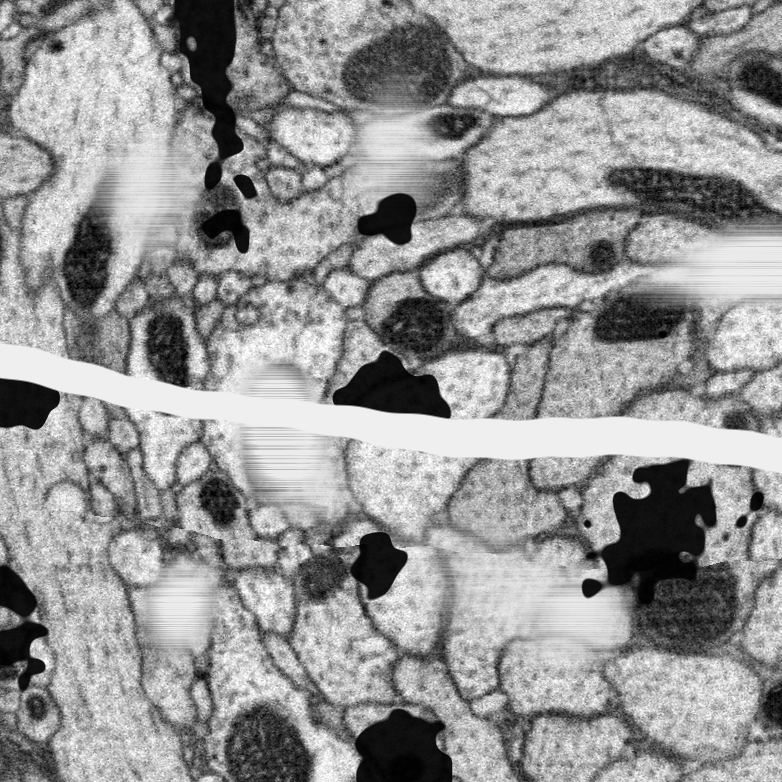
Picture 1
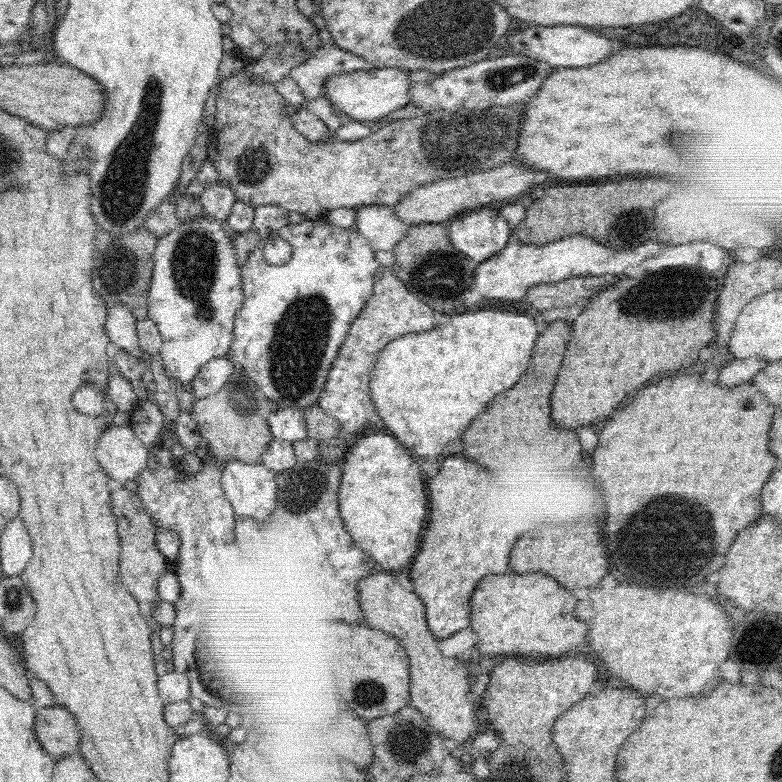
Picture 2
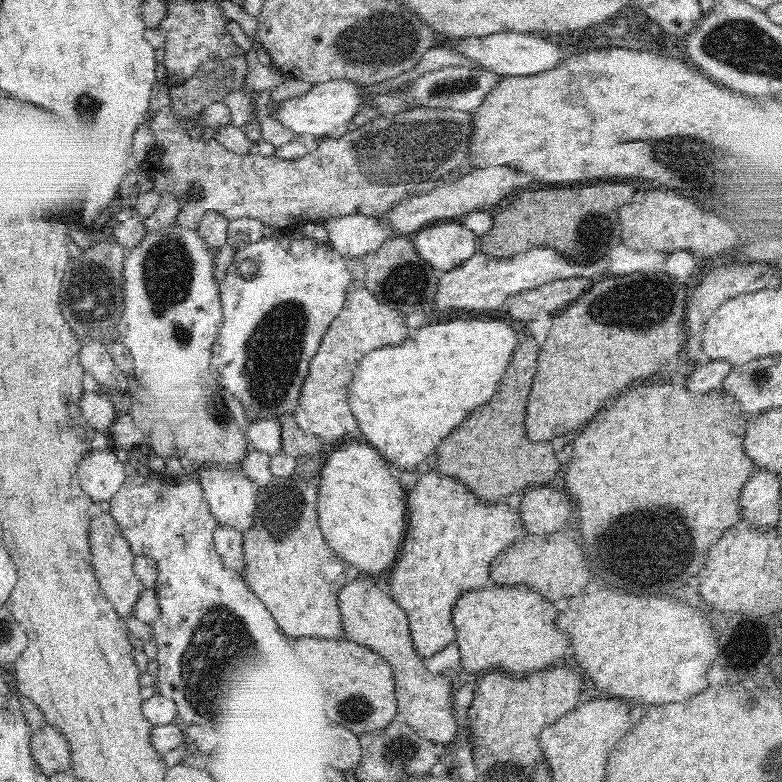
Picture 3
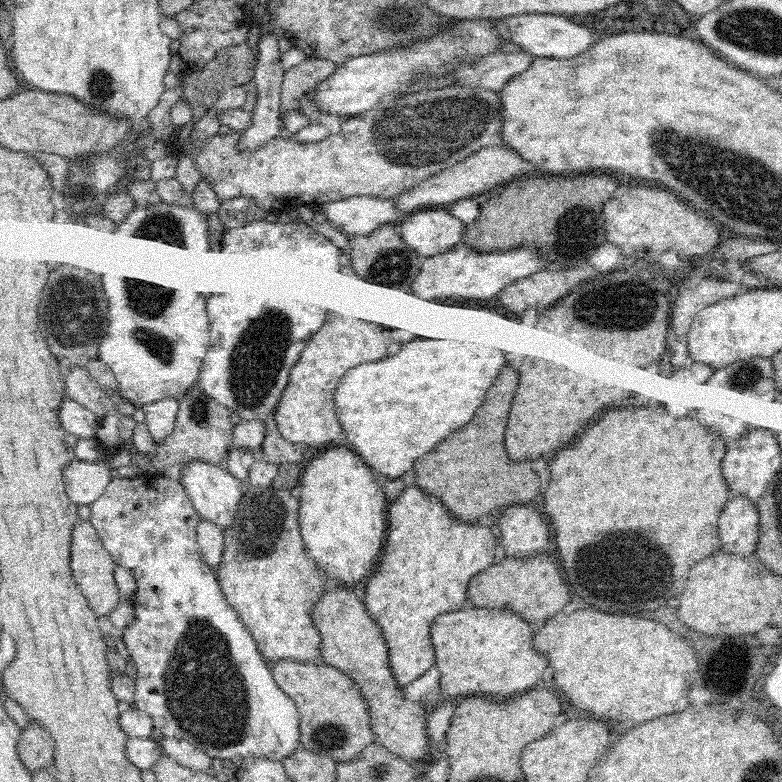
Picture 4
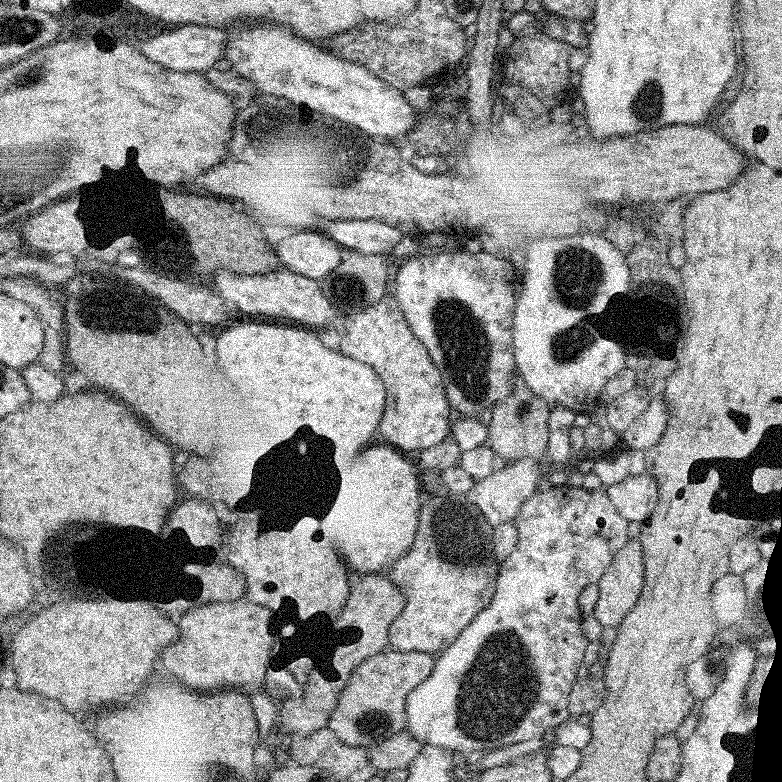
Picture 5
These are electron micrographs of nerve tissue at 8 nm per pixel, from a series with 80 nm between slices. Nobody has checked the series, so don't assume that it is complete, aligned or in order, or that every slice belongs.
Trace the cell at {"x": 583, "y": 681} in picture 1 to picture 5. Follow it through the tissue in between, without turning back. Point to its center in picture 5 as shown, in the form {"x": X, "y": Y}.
{"x": 216, "y": 642}

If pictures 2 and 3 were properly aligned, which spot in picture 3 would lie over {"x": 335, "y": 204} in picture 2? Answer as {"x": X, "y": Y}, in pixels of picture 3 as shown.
{"x": 304, "y": 219}

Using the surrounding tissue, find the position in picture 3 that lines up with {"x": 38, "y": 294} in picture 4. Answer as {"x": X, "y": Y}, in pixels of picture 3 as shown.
{"x": 56, "y": 273}

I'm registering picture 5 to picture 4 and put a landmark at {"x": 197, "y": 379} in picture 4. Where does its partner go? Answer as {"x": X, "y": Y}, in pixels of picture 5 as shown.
{"x": 524, "y": 384}

